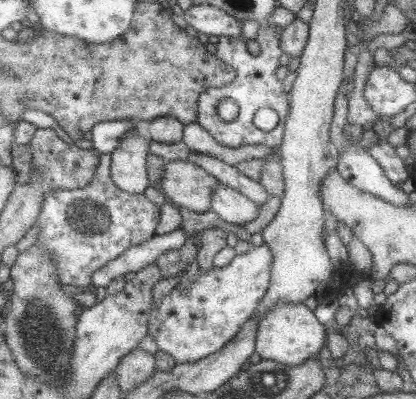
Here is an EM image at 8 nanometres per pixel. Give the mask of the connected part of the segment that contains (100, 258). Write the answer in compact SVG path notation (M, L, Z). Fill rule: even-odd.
M104 154L96 166L94 178L84 188L72 190L46 190L44 205L38 215L40 231L36 246L46 248L53 257L54 264L58 266L58 277L62 284L67 284L72 290L88 287L92 275L96 270L120 256L127 248L136 246L156 235L156 226L160 222L161 206L150 201L144 193L136 194L118 188L111 178L112 155Z

